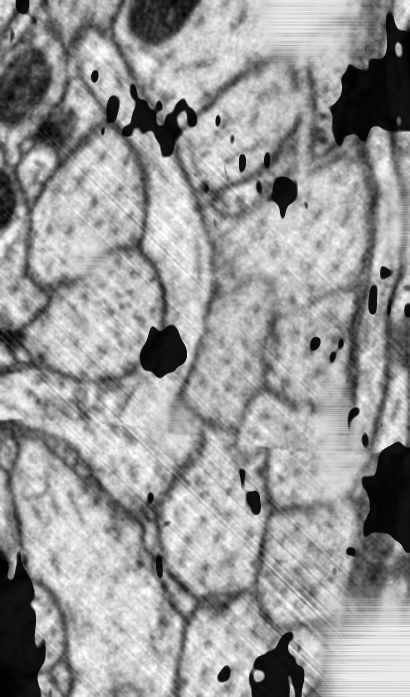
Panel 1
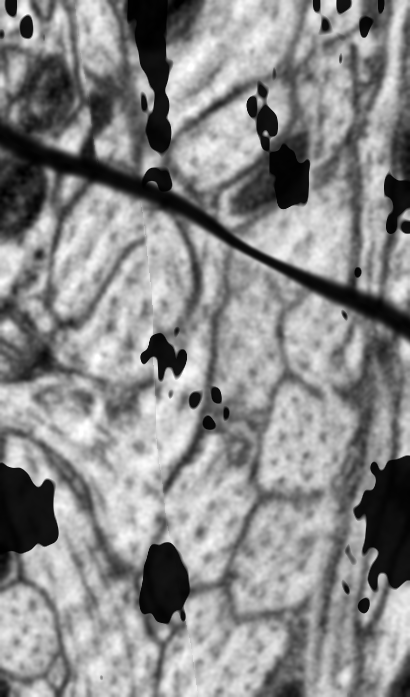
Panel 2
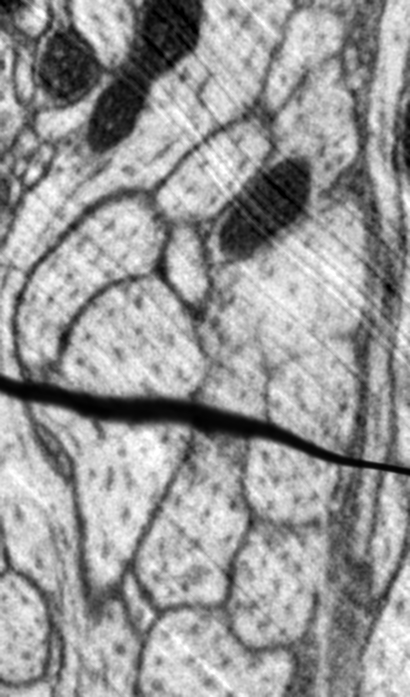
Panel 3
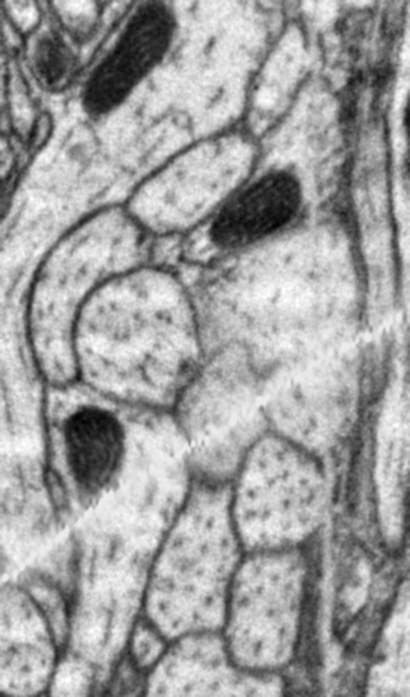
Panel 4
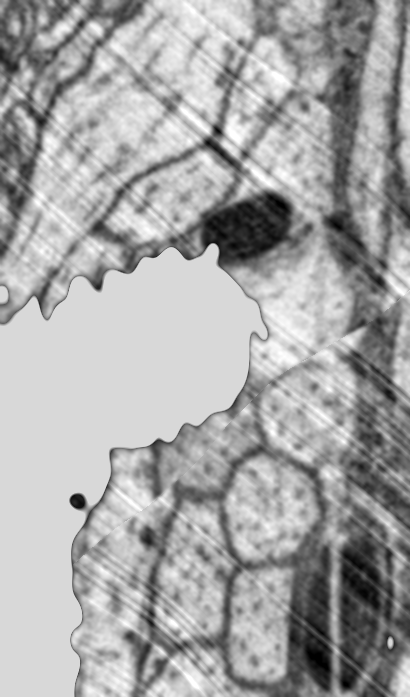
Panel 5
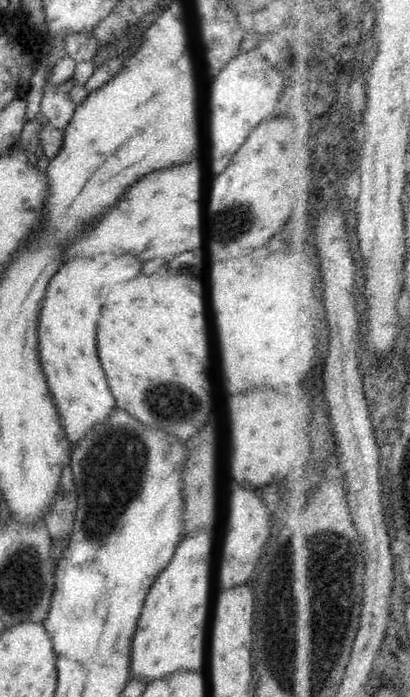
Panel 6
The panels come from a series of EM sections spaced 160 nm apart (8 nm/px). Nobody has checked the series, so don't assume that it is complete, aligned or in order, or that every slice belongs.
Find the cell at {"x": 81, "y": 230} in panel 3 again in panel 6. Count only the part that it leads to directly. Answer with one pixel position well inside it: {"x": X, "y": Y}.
{"x": 68, "y": 325}

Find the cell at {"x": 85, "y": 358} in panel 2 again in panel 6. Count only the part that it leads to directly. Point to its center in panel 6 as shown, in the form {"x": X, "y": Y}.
{"x": 158, "y": 344}

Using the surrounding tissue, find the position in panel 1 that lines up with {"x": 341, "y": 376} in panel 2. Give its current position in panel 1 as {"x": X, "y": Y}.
{"x": 317, "y": 407}

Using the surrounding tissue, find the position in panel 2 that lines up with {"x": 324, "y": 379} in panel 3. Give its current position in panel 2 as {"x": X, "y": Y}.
{"x": 328, "y": 326}

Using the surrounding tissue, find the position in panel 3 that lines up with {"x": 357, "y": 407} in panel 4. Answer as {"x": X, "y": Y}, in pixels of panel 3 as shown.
{"x": 349, "y": 433}

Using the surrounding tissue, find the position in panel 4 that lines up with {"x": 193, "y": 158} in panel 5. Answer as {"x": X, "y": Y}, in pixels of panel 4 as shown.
{"x": 201, "y": 154}

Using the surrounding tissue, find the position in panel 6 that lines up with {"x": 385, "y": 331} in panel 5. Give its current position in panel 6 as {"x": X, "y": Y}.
{"x": 349, "y": 334}

